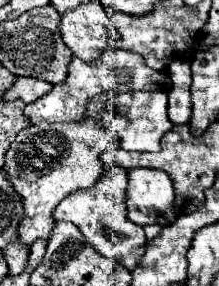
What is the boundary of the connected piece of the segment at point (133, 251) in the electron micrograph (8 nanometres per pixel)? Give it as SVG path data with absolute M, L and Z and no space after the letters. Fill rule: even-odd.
M122 167L104 169L104 175L96 181L92 189L76 191L64 197L54 211L54 219L74 223L98 253L120 263L126 269L132 269L140 261L140 255L144 255L146 235L140 225L134 225L132 221L126 219L124 187L126 187L126 169Z

